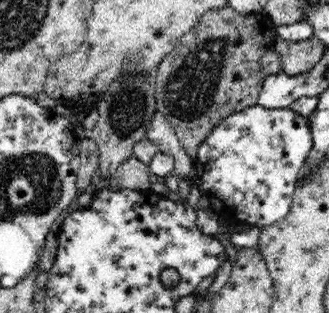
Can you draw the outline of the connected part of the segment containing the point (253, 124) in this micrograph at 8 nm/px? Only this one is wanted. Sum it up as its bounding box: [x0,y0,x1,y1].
[193,104,313,228]

